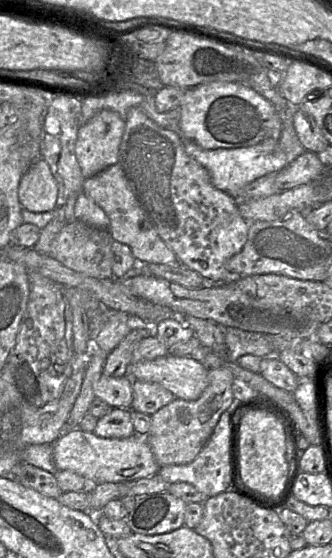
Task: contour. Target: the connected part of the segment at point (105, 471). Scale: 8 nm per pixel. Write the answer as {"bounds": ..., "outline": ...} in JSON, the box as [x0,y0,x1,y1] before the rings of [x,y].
{"bounds":[51,428,160,485],"outline":[[[78,428],[67,429],[51,446],[53,461],[58,471],[73,471],[86,478],[92,485],[132,482],[151,477],[160,469],[146,436],[137,433],[124,439],[109,439]]]}

